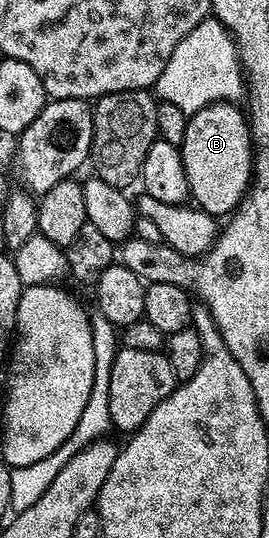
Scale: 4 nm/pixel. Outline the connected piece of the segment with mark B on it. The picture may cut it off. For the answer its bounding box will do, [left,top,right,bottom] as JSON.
[181,102,253,216]

